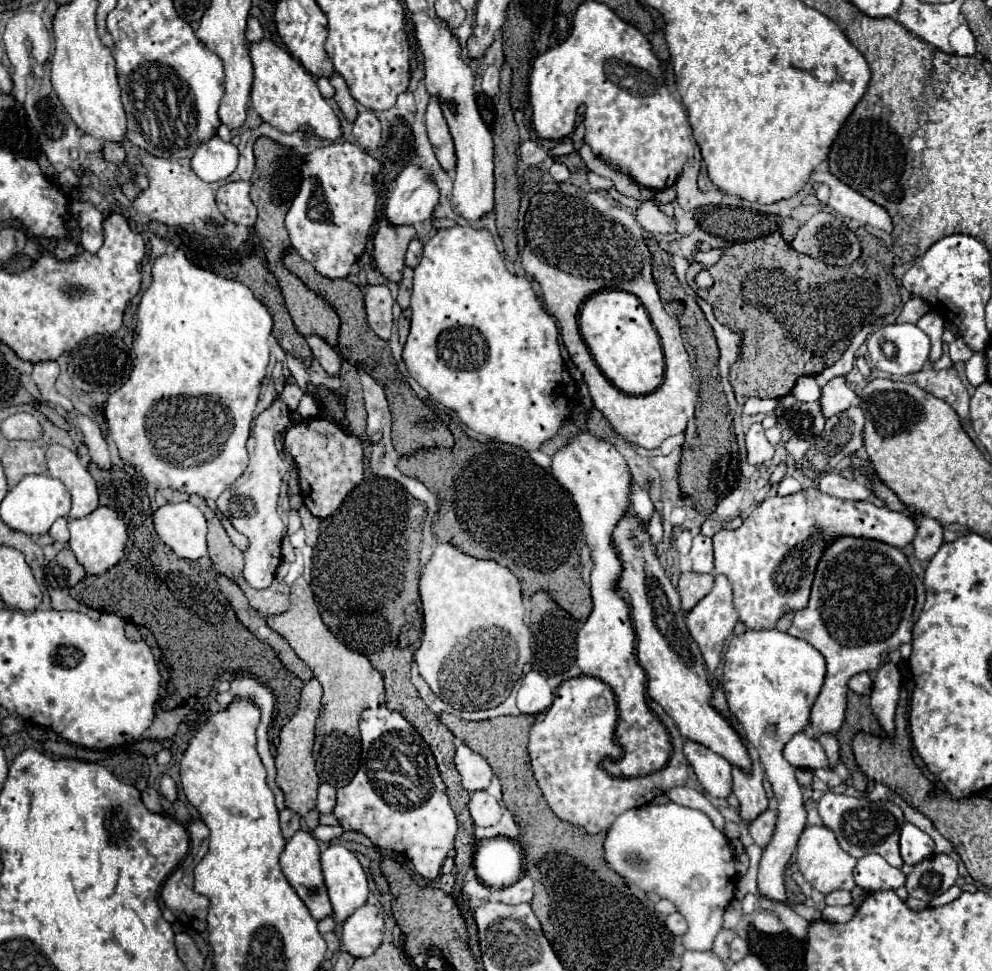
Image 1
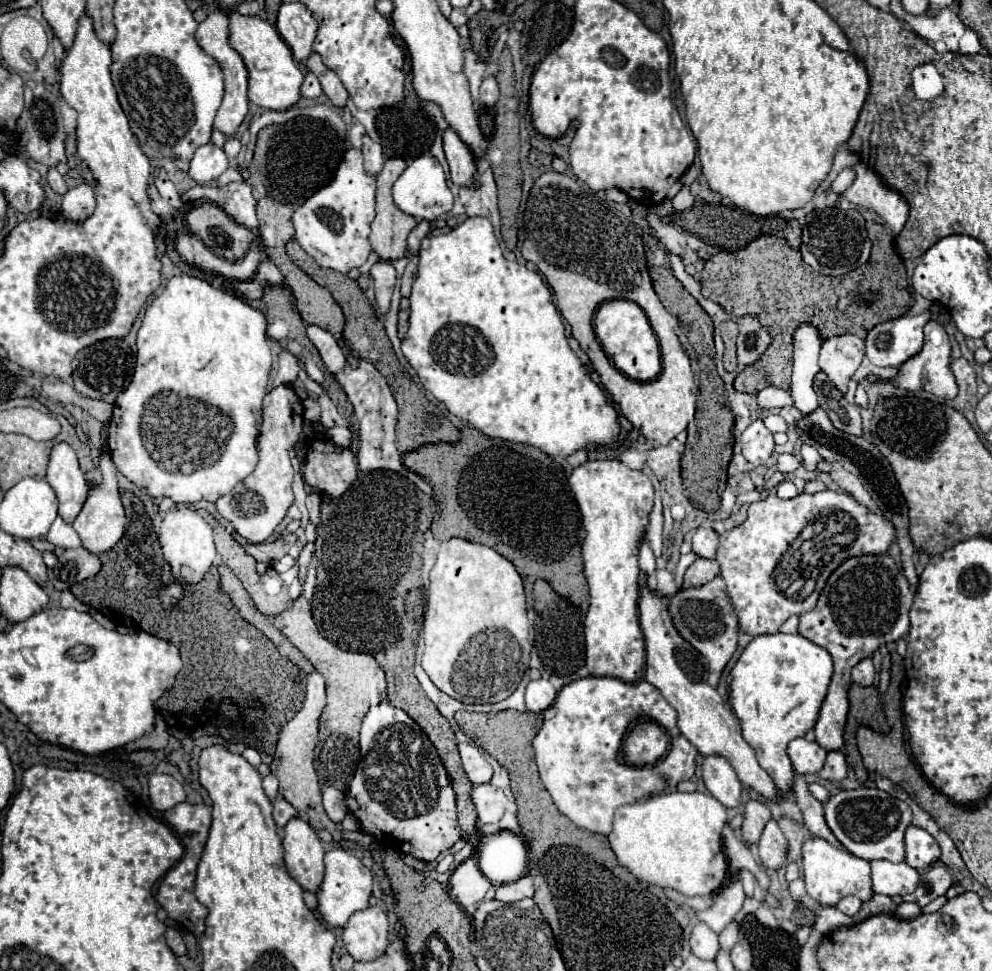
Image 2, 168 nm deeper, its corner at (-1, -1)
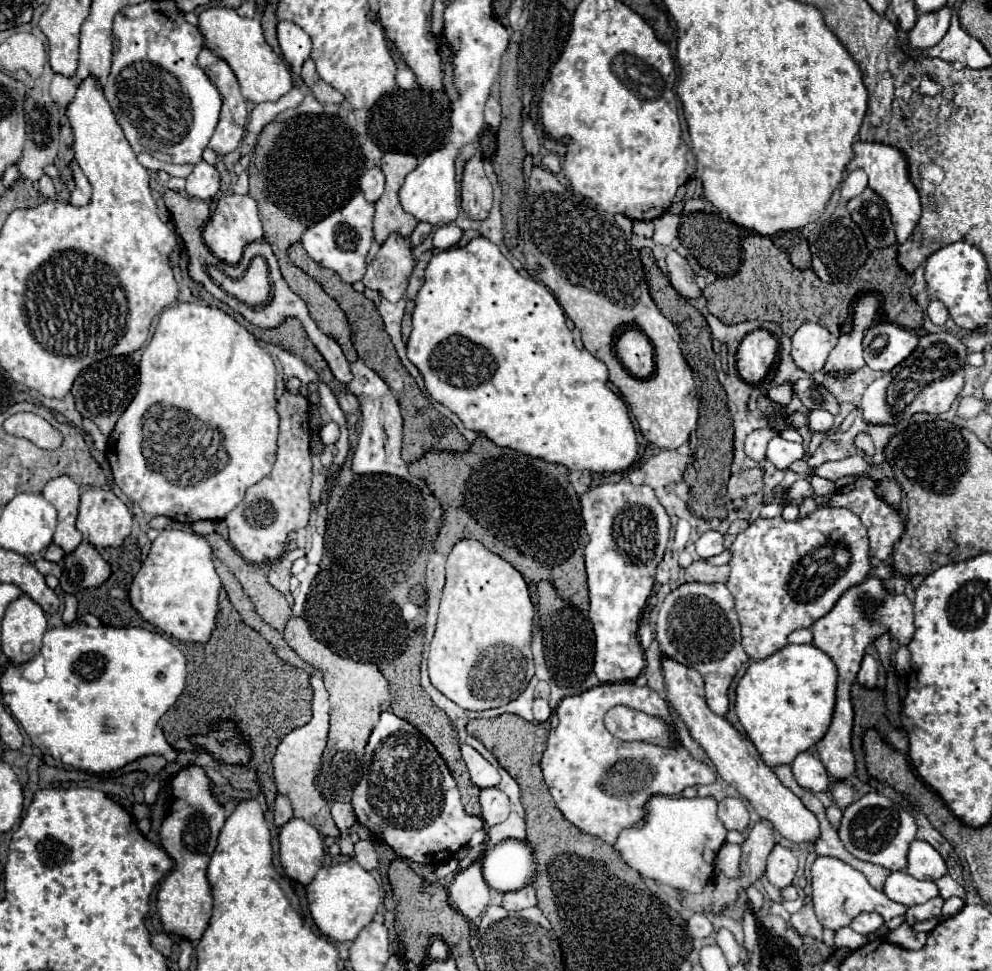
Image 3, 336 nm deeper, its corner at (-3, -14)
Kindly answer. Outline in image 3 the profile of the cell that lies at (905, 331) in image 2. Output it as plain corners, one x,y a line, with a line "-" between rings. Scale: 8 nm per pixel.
877,322
863,338
865,362
871,370
891,372
917,348
917,344
919,338
911,330
889,322

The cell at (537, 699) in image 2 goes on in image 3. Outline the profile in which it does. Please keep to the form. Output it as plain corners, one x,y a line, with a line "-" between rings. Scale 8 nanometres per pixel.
537,698
535,704
533,704
533,716
535,716
535,722
545,722
551,716
549,702
543,700
543,698

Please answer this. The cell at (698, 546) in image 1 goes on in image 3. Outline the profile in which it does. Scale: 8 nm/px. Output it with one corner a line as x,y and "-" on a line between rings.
715,530
711,532
705,532
697,542
695,542
695,548
697,548
697,554
701,558
709,558
709,556
717,556
721,554
725,548
723,548
723,536

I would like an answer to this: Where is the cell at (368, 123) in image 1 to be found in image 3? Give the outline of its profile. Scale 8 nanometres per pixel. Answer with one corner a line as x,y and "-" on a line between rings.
373,166
373,168
365,170
359,188
363,190
363,194
365,194
365,198
369,202
379,200
383,190
385,190
385,174
383,174
383,170
379,166

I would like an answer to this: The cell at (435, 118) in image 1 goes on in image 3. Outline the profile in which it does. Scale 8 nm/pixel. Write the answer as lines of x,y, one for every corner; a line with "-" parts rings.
473,156
463,166
461,178
461,208
473,220
485,220
493,202
491,182
485,176
483,159

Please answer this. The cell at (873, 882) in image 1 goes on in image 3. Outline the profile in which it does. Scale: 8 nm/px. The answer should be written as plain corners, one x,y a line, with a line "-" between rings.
905,870
891,872
889,878
885,880
883,892
885,892
885,896
889,900
893,900
897,904
905,904
905,906
923,904
929,898
935,898
939,894
935,882
931,882
931,880
917,880
911,874
907,874

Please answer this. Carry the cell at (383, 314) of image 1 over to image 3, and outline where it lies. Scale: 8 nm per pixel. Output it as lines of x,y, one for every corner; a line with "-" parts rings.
391,234
391,238
387,238
377,256
369,262
363,284
371,290
377,290
385,300
397,302
405,294
413,266
415,262
409,240

